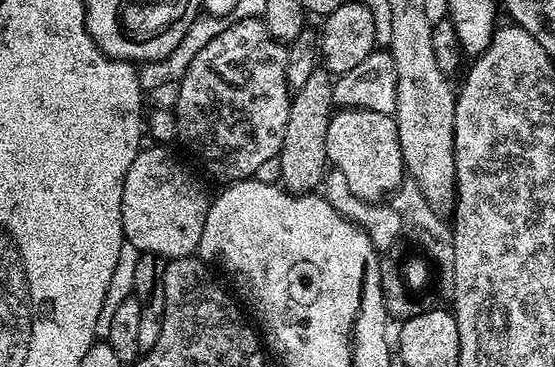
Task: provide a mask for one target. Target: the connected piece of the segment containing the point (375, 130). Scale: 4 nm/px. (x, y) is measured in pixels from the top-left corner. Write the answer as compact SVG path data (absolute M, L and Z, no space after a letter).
M344 108L336 111L329 122L325 150L331 168L341 170L349 182L349 190L357 198L383 202L399 191L405 179L403 155L394 115L377 114L364 108Z

